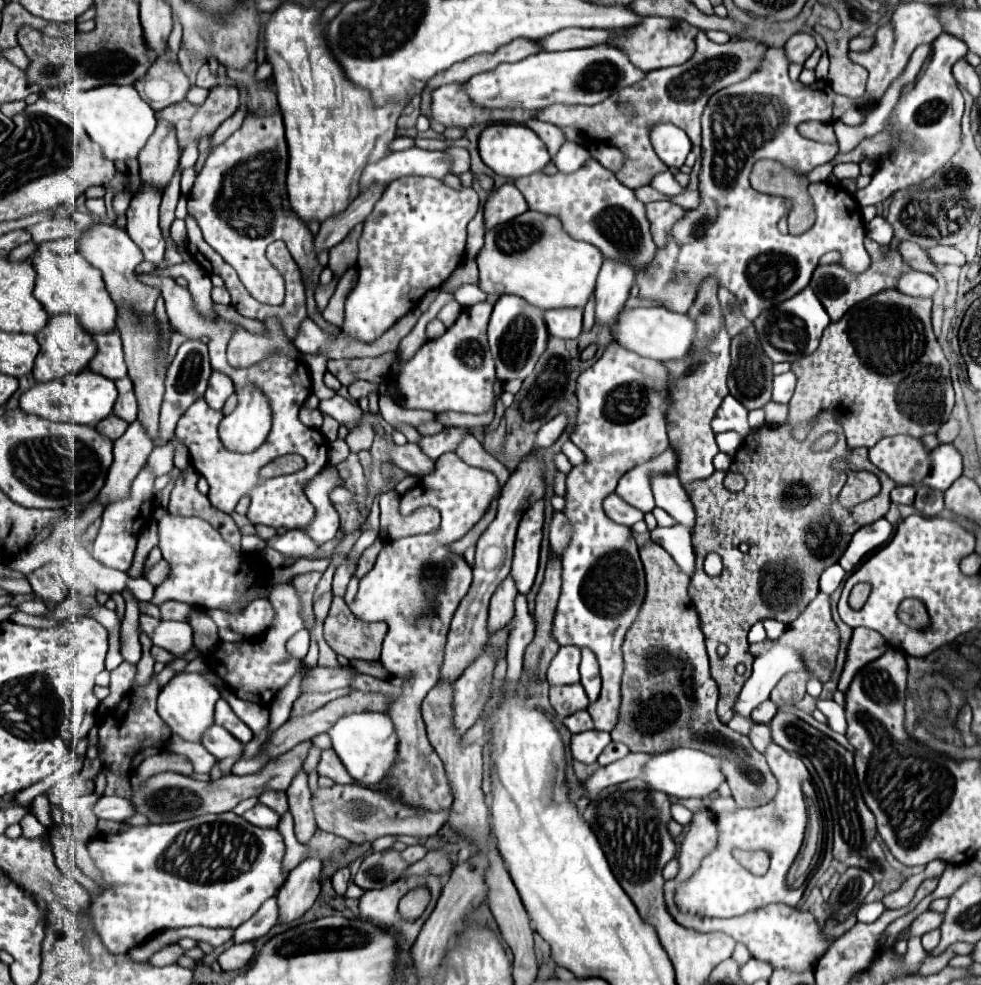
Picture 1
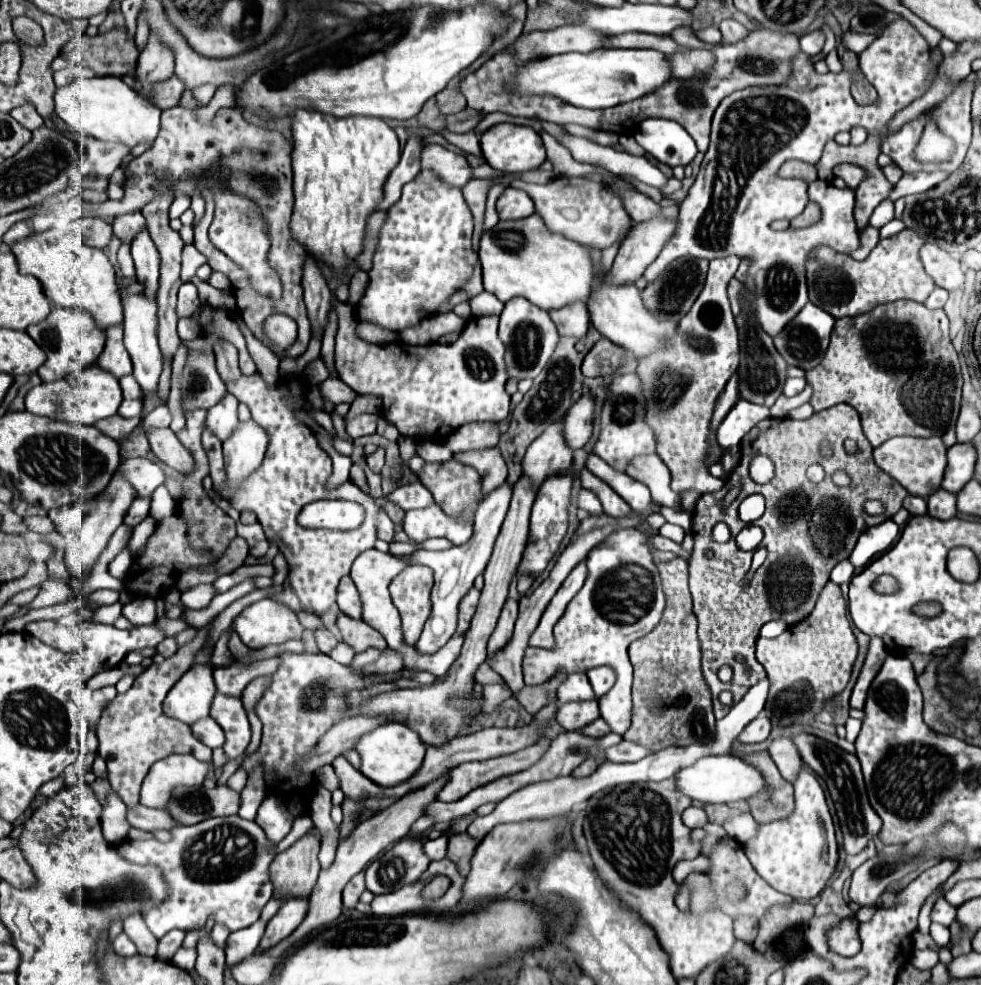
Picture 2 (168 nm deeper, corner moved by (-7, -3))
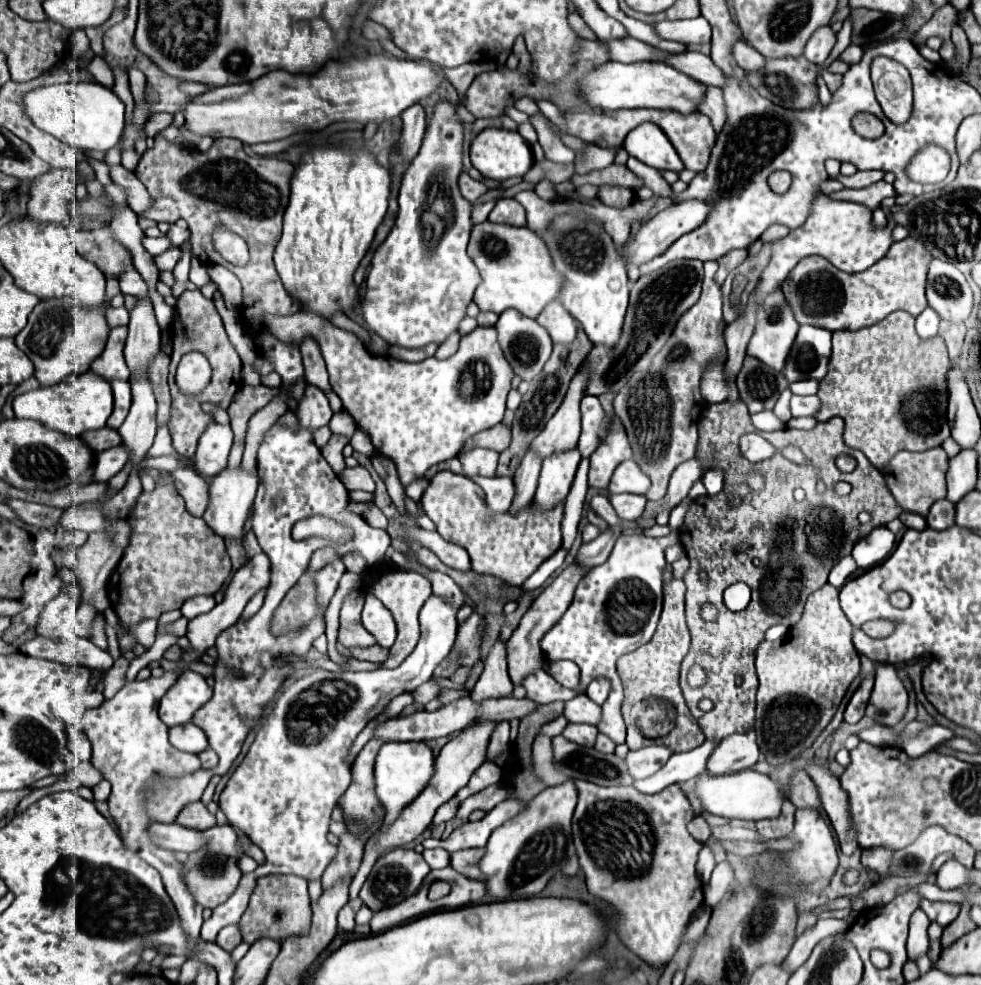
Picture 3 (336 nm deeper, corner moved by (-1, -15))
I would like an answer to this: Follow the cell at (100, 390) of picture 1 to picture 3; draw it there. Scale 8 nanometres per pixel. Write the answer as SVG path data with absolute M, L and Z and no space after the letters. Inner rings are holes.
M88 370L84 374L70 374L66 380L62 380L56 386L36 388L36 390L18 394L12 406L14 406L16 418L38 420L44 426L58 430L62 434L80 436L86 430L98 430L106 426L106 420L112 414L112 388L108 380L102 380L102 376Z

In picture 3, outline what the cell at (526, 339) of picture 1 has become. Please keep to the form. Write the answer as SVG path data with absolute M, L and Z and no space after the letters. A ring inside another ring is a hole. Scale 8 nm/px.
M504 310L496 322L496 330L498 330L498 342L504 350L506 360L510 362L514 374L526 382L530 382L534 376L538 376L538 372L542 372L546 360L552 354L552 340L548 336L548 332L536 320L522 316L518 310Z

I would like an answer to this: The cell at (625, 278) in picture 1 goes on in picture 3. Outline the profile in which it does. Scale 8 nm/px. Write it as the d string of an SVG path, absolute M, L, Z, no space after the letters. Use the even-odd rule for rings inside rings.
M684 200L684 202L680 202L680 204L672 204L670 208L658 212L654 218L646 220L646 222L640 226L638 234L628 242L626 252L622 252L622 258L624 258L626 262L634 262L636 266L640 266L640 264L644 264L646 260L652 260L654 256L660 256L662 252L666 252L666 248L668 248L674 240L678 240L678 236L682 236L682 234L686 234L686 232L692 232L694 228L702 226L704 220L708 218L710 210L712 210L710 204L704 202L704 200Z

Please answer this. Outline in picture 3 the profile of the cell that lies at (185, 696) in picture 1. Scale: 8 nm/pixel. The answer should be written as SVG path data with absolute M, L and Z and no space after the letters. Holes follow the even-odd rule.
M182 672L178 680L160 700L160 720L168 726L186 724L192 720L194 712L212 698L212 688L206 684L204 676L196 672Z

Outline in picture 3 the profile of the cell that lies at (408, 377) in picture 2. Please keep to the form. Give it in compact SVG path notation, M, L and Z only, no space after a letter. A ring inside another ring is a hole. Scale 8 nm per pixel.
M296 312L292 316L264 316L264 328L288 346L300 346L306 338L312 338L320 346L330 374L332 390L340 396L344 410L354 418L358 428L362 428L370 436L376 452L396 464L398 478L404 488L410 482L422 478L430 466L458 456L468 438L502 422L514 372L496 340L496 328L478 326L474 332L462 336L460 348L454 356L446 360L426 358L416 364L402 362L390 356L370 356L370 352L354 334L328 324L312 312Z

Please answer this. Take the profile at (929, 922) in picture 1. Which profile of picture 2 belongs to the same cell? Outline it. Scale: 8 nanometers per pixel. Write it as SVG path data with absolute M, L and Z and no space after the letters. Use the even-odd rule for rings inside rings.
M938 898L932 908L930 918L932 918L932 922L938 922L942 926L950 926L956 918L956 908L952 908L944 898Z

